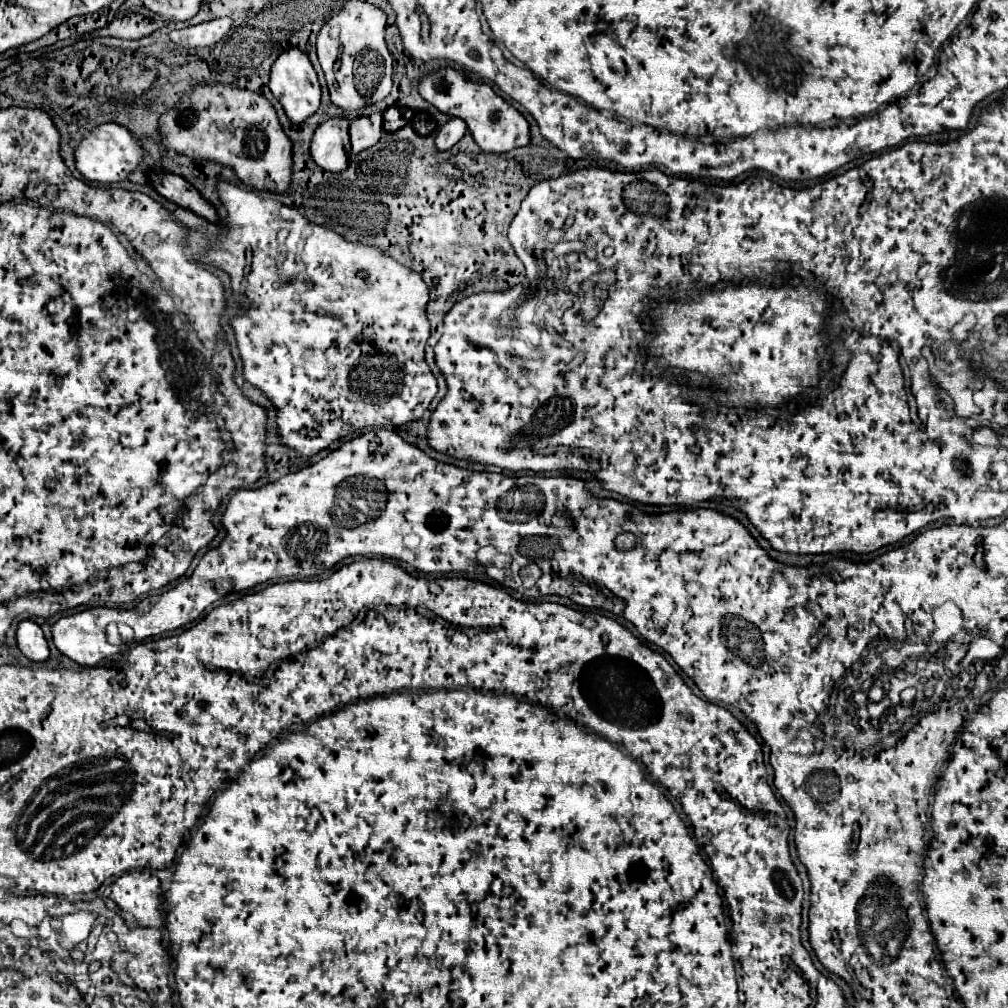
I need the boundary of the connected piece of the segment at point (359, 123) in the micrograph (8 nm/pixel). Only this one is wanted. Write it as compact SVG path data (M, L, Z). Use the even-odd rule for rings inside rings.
M363 114L349 124L349 140L351 152L357 154L369 146L373 146L383 132L383 118L381 114Z

